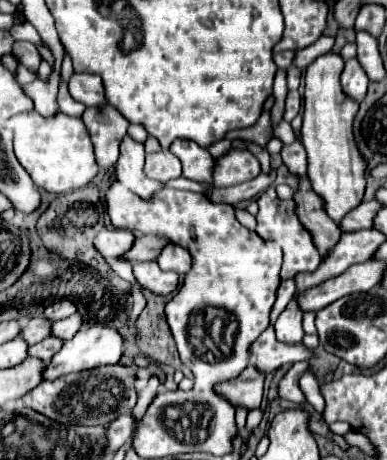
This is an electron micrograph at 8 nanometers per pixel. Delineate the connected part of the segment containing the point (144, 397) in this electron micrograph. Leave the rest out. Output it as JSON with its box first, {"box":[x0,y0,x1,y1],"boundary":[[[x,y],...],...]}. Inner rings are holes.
{"box":[132,377,160,421],"boundary":[[[152,377],[151,379],[157,379],[158,385],[154,384],[154,386],[152,386],[149,383],[147,383],[146,387],[140,392],[137,403],[132,412],[134,418],[137,421],[141,420],[148,406],[150,405],[150,403],[152,402],[152,400],[158,392],[158,387],[160,385],[158,378]],[[153,390],[155,390],[155,392],[153,392]]]}

